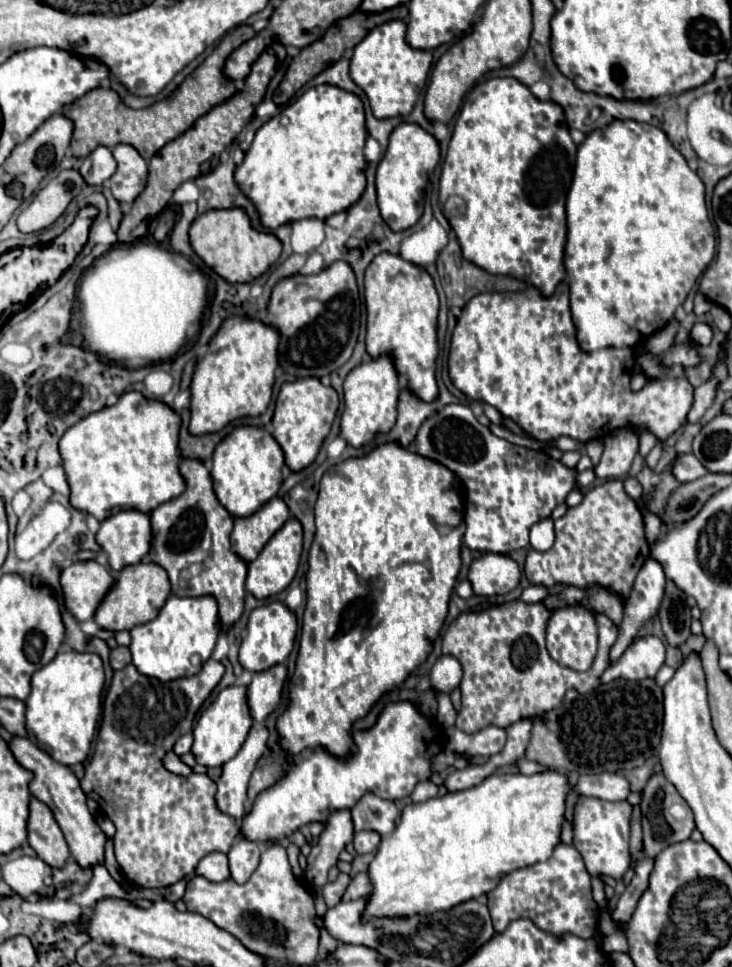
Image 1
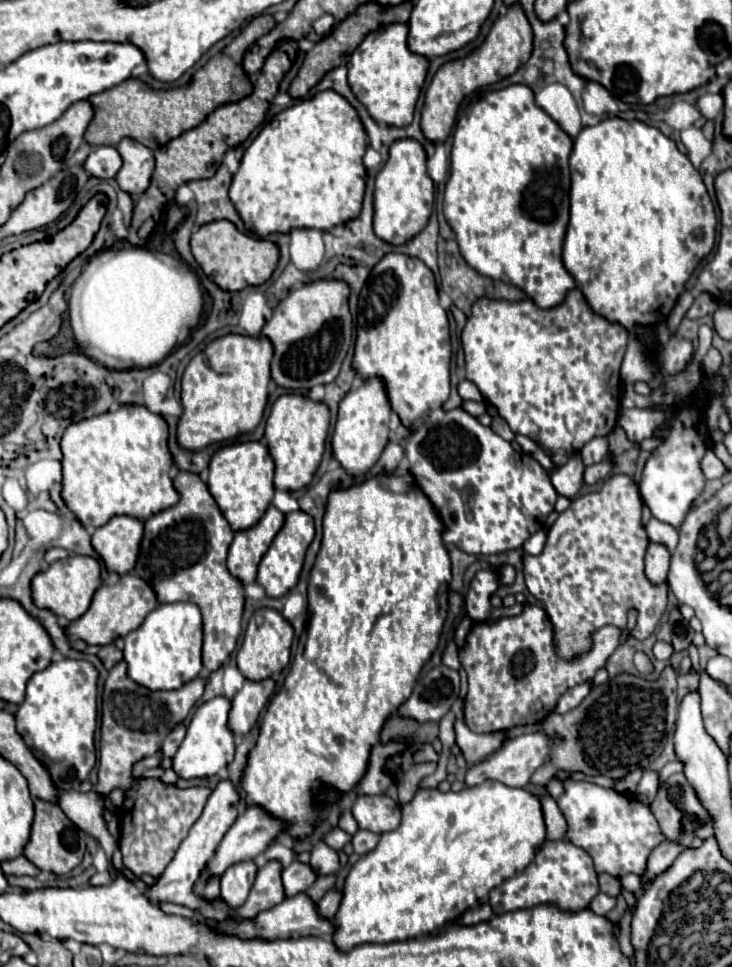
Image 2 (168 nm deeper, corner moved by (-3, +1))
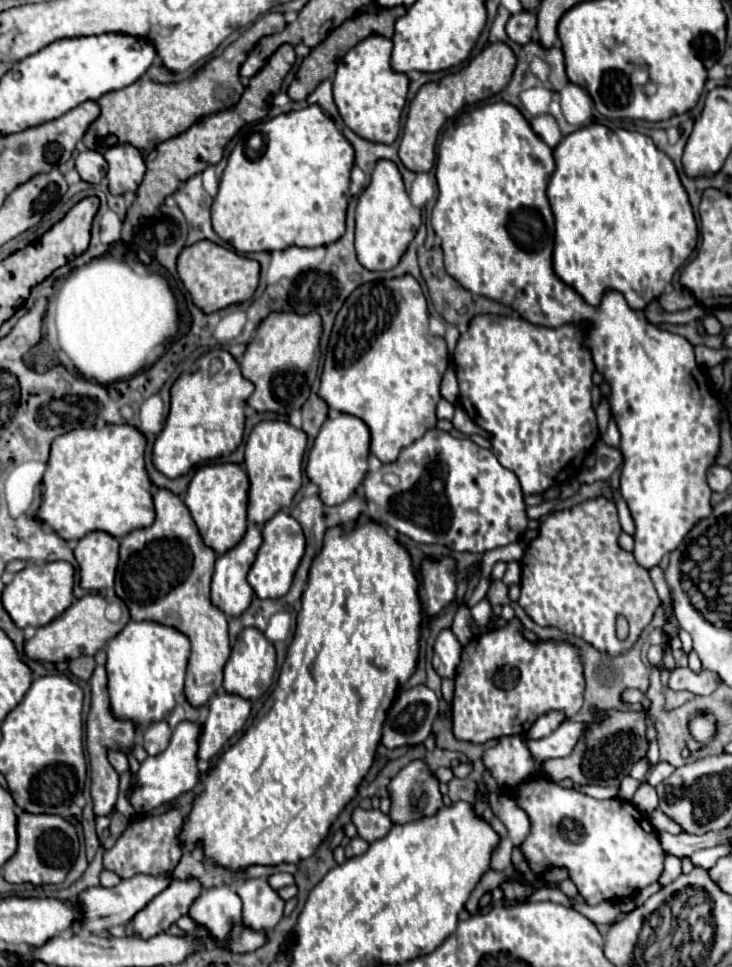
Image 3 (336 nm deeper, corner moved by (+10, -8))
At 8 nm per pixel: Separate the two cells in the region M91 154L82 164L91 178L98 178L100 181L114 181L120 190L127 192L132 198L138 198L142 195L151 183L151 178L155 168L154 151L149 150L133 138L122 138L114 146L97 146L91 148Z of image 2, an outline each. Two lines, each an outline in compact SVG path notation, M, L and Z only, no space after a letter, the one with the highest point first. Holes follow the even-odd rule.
M122 138L116 146L122 165L113 181L132 198L142 195L151 183L155 168L154 151L133 138Z
M97 146L91 148L91 154L82 164L91 178L98 178L100 181L112 181L117 172L121 169L122 159L114 146Z

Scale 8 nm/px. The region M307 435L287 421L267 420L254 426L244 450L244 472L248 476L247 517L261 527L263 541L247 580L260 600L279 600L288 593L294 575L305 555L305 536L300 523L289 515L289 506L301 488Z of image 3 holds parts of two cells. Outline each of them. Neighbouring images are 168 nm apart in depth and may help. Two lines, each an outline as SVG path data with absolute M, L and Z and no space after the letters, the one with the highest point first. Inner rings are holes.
M267 420L254 426L244 450L244 472L248 476L247 517L249 522L264 526L266 521L280 510L288 510L293 498L301 488L305 452L308 451L307 435L287 421Z
M280 510L261 527L263 541L256 559L248 572L247 580L260 600L279 600L288 593L294 575L305 555L305 536L300 523L289 515L288 510Z

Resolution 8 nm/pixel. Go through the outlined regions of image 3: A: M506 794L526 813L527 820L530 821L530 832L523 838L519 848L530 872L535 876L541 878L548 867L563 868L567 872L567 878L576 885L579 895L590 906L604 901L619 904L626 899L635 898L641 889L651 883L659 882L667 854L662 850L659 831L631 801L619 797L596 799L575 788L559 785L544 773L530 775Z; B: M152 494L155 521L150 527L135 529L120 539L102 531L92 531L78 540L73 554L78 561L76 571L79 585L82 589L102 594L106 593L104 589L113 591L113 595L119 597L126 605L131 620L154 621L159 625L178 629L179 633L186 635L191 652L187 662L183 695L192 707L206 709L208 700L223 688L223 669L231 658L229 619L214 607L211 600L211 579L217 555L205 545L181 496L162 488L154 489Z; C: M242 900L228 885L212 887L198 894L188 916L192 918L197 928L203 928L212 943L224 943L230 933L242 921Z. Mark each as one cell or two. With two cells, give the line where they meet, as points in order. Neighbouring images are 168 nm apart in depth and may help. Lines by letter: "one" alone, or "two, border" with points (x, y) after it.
A: one
B: two, border (119, 539), (118, 562), (115, 570), (113, 591)
C: one

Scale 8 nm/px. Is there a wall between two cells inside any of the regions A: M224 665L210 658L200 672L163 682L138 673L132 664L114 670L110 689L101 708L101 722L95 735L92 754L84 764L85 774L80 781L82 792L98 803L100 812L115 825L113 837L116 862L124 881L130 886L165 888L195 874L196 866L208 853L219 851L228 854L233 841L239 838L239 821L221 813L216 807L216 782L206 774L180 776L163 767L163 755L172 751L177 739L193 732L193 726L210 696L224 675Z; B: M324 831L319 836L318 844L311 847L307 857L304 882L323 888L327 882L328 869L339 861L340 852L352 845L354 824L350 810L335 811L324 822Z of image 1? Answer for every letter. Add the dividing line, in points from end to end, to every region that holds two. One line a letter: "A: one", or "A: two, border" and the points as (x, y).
A: one
B: one

